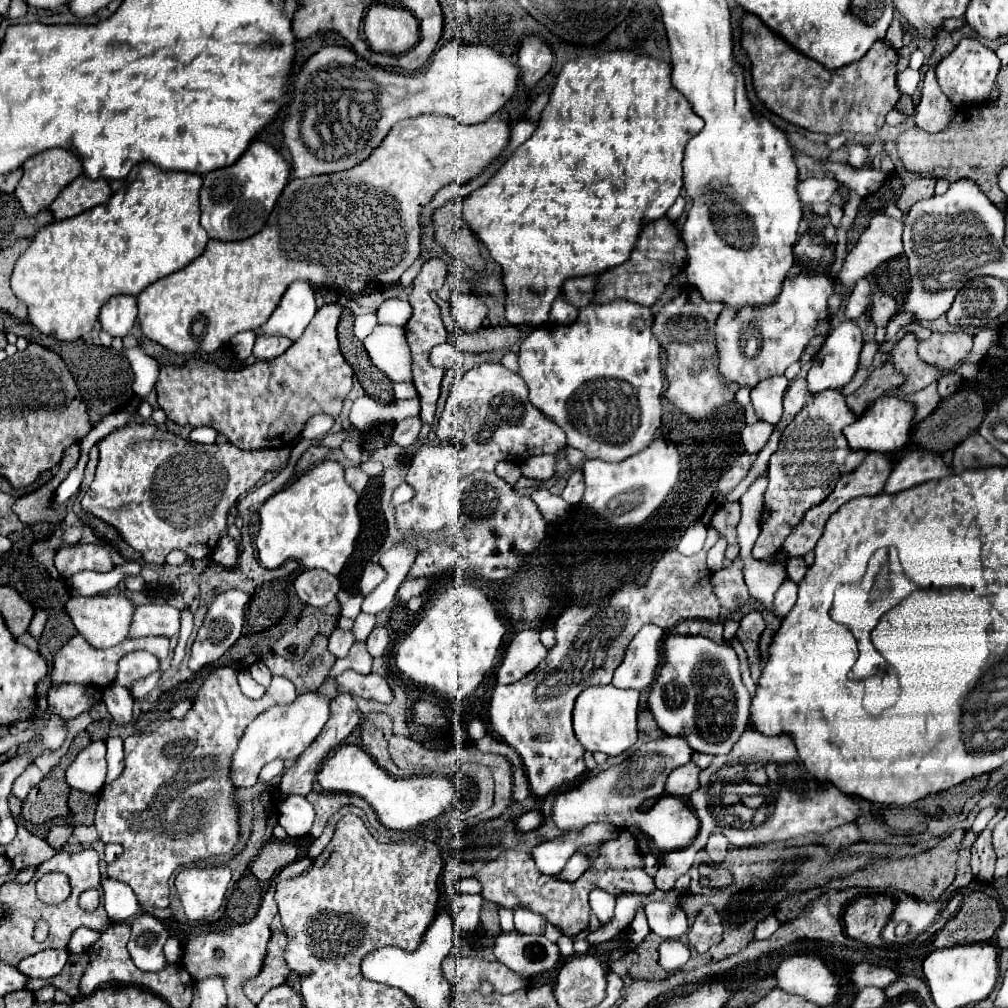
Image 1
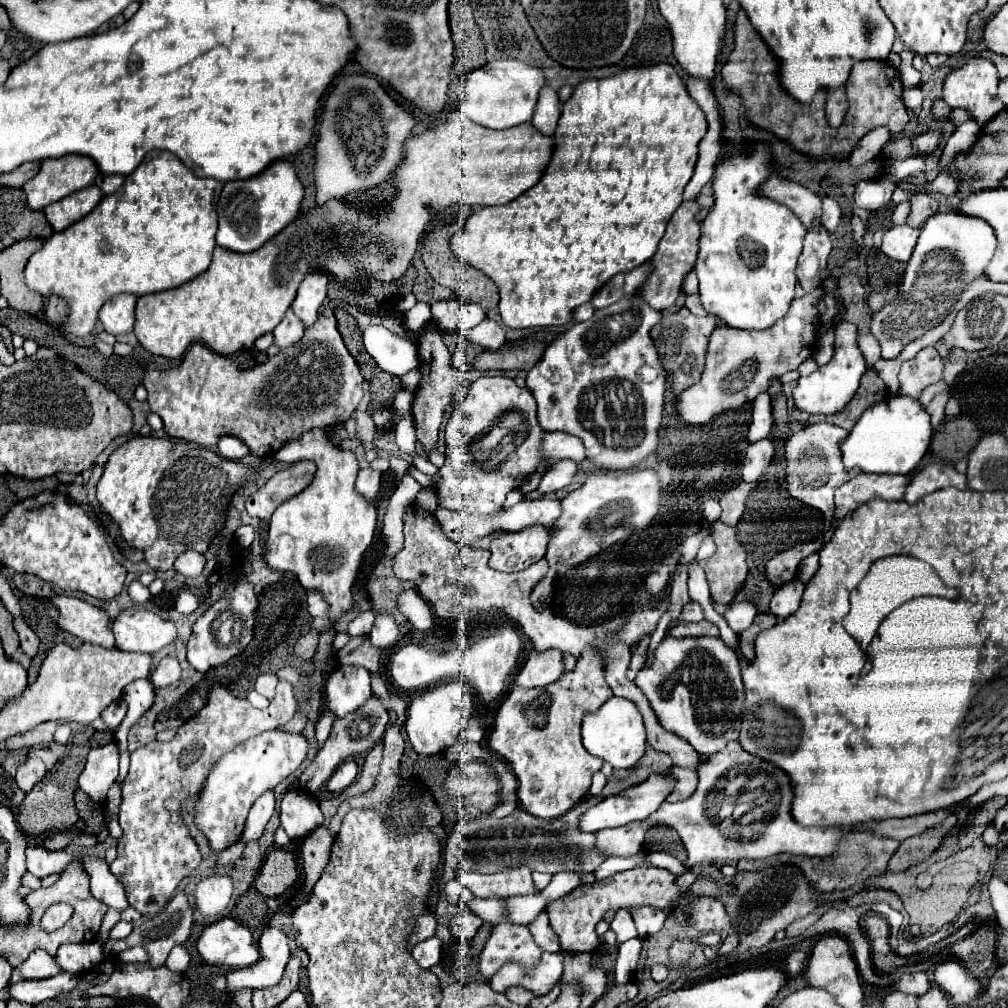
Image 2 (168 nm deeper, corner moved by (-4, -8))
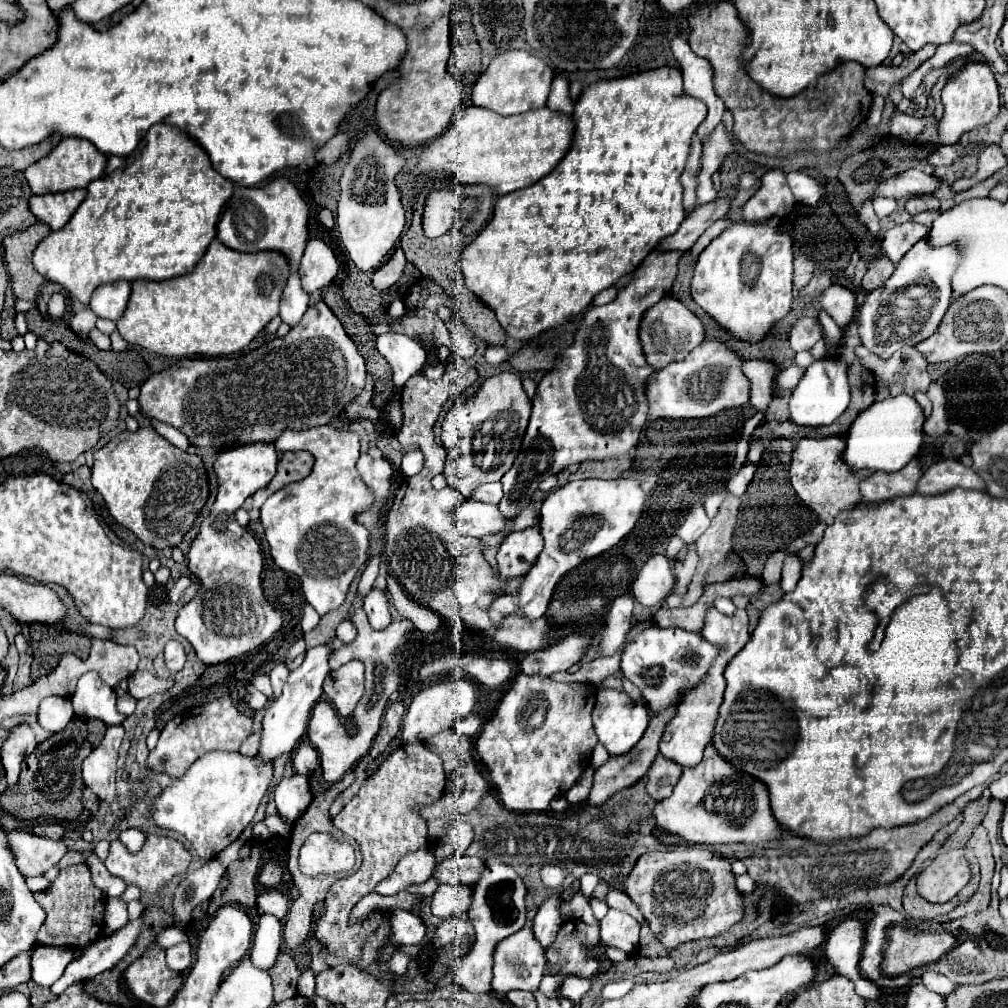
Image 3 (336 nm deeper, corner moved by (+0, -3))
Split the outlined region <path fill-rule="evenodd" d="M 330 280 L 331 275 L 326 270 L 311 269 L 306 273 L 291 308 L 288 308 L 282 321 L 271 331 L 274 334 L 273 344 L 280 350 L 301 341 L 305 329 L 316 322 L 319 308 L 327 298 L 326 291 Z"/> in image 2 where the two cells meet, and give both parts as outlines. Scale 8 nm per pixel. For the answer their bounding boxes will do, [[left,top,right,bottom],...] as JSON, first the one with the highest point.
[[291,269,331,328],[271,308,307,350]]

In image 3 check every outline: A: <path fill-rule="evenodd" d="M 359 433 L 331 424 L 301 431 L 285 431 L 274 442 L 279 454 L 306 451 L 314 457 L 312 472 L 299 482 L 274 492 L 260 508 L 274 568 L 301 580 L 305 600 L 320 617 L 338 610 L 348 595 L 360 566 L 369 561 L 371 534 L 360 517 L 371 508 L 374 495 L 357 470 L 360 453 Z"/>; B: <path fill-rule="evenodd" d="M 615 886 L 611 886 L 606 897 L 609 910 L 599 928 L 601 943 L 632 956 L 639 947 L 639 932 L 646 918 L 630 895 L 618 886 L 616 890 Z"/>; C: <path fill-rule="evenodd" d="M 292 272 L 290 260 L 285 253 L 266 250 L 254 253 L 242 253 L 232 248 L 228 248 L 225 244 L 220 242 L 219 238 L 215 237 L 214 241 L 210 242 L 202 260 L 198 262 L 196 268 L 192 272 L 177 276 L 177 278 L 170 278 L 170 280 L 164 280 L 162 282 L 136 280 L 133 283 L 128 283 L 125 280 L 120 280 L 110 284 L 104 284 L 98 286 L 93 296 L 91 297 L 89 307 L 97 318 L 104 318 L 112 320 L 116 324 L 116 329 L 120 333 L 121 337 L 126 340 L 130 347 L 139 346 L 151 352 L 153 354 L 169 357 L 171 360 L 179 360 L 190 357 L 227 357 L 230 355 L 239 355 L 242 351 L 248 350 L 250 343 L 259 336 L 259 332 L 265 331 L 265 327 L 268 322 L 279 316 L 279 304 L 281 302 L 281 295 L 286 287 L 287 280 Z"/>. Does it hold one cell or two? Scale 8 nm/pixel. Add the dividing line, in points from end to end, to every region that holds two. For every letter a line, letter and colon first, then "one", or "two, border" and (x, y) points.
A: one
B: two, border (609, 908), (612, 907), (628, 912), (641, 924)
C: two, border (131, 283), (127, 306), (123, 314), (114, 322)

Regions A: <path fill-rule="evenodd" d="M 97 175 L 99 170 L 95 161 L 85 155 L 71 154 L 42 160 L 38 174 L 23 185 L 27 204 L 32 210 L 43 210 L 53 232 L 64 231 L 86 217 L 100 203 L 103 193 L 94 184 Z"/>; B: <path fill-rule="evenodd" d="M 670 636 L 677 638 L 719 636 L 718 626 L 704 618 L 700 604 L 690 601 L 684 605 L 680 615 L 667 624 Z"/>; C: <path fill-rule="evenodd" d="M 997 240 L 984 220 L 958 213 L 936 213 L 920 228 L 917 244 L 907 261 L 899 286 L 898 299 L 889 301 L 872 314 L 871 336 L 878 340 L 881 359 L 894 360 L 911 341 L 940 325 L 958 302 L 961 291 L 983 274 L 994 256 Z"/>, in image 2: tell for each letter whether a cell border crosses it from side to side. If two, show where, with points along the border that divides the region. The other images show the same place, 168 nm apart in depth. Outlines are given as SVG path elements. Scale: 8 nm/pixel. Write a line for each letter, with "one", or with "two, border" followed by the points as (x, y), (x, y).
A: two, border (93, 184), (50, 202), (43, 210)
B: two, border (705, 618), (697, 621), (676, 623), (668, 630)
C: one

